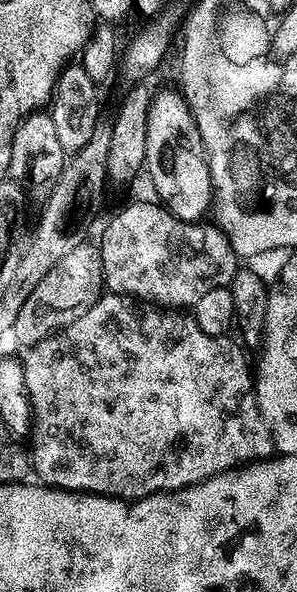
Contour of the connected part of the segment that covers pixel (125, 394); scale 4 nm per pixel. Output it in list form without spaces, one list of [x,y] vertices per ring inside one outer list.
[[[104,293],[97,301],[88,306],[86,310],[76,313],[75,319],[70,322],[58,334],[50,334],[45,340],[41,340],[36,346],[26,347],[25,353],[22,355],[21,361],[23,371],[25,372],[25,388],[31,397],[31,413],[33,415],[33,439],[35,438],[35,447],[30,447],[29,457],[33,463],[33,474],[42,485],[54,486],[57,490],[77,490],[84,494],[108,494],[111,498],[122,498],[124,500],[134,500],[144,498],[150,494],[161,494],[173,490],[184,490],[186,486],[192,486],[198,482],[204,482],[206,478],[212,478],[218,474],[224,474],[226,470],[234,470],[238,467],[247,465],[248,462],[256,460],[266,460],[276,453],[275,437],[271,434],[271,428],[265,416],[261,416],[261,408],[255,399],[255,388],[253,385],[253,366],[247,363],[248,351],[244,349],[238,341],[230,342],[230,337],[224,336],[214,338],[209,336],[209,332],[201,332],[201,328],[197,328],[197,320],[187,312],[180,312],[178,309],[160,308],[157,305],[144,304],[134,298],[127,297],[123,294]]]

